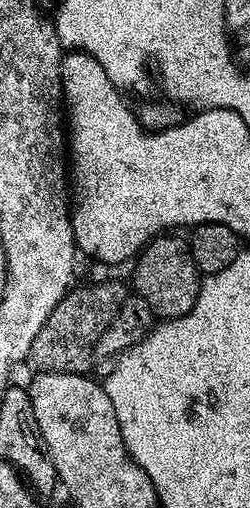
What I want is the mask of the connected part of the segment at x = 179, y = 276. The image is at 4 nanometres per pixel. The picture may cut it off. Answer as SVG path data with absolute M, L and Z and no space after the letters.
M175 236L152 238L138 255L135 266L135 290L138 297L149 304L149 308L160 319L185 316L197 304L201 275L191 255L190 245Z

